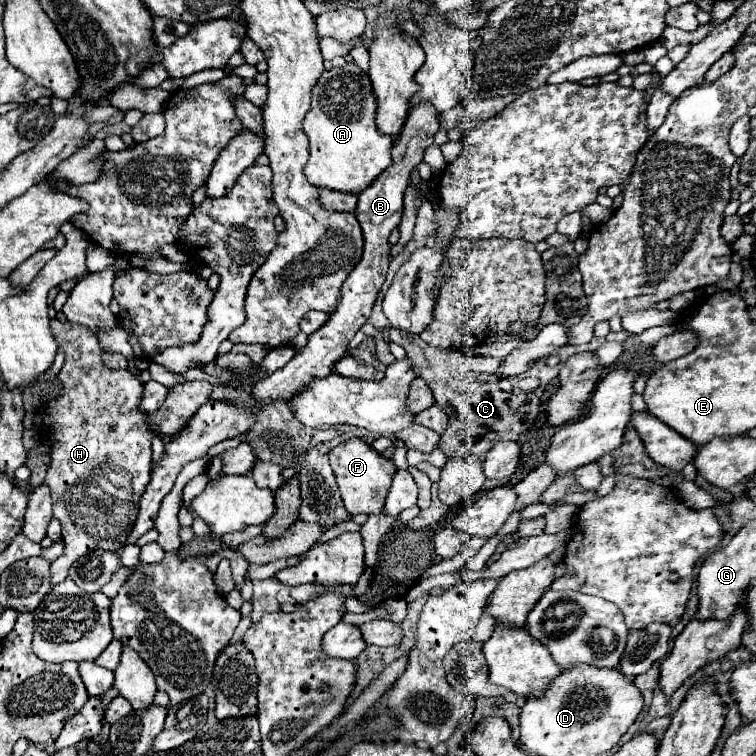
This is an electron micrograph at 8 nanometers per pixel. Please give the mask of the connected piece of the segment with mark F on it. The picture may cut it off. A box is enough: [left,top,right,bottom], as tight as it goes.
[329,438,395,516]

